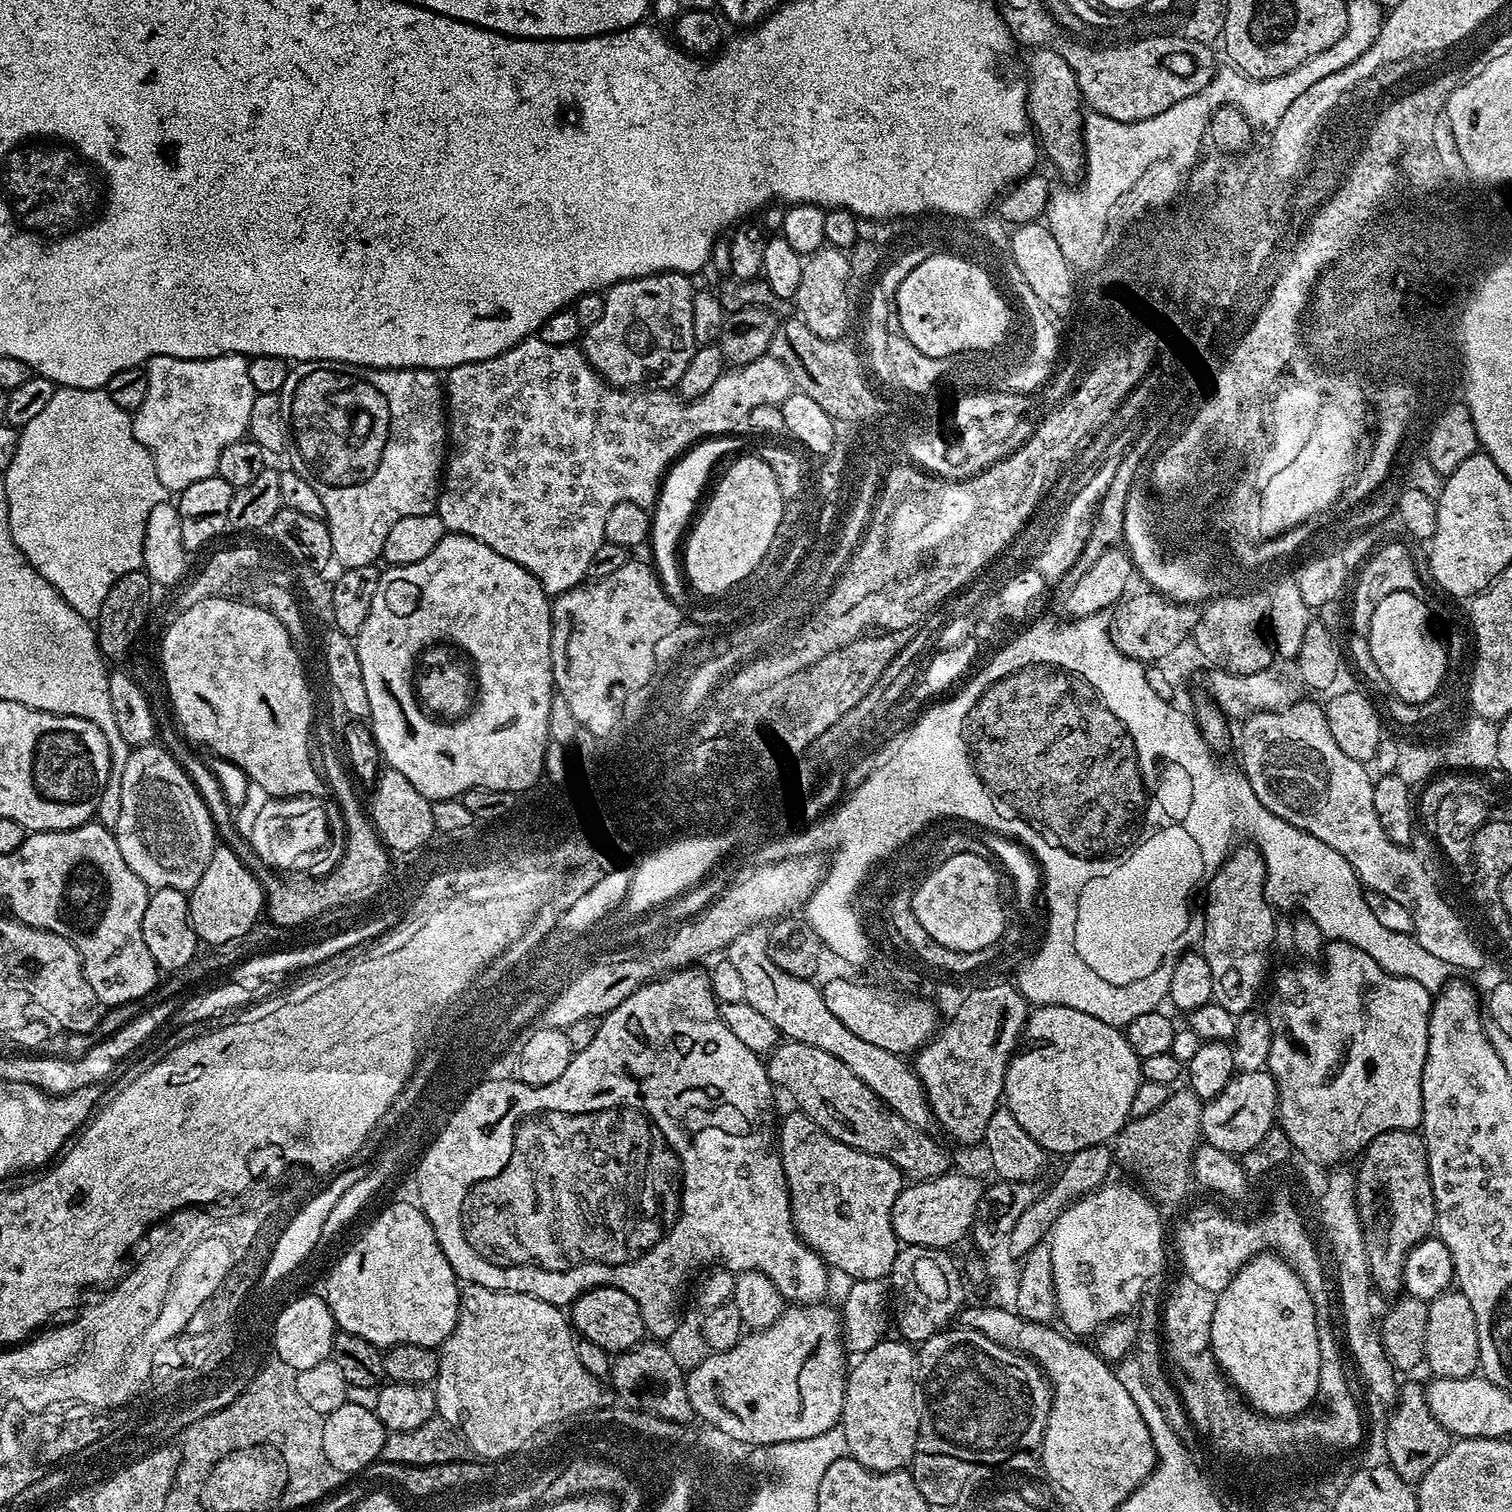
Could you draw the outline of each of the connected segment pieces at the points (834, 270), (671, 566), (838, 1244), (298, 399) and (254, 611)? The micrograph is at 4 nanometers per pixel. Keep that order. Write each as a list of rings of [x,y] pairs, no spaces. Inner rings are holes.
[[[825,246],[810,256],[803,257],[802,279],[798,281],[798,294],[794,301],[795,311],[818,338],[843,340],[849,334],[848,323],[852,320],[853,301],[848,295],[850,274],[849,253],[839,248]]]
[[[728,434],[723,438],[708,438],[697,443],[695,447],[685,452],[679,460],[673,463],[662,481],[660,495],[654,505],[654,515],[652,516],[650,549],[652,548],[653,554],[656,555],[654,564],[658,569],[658,575],[661,581],[668,583],[666,591],[673,601],[680,602],[684,596],[683,590],[676,585],[679,580],[682,580],[682,568],[678,563],[678,545],[697,511],[696,499],[699,498],[700,491],[703,490],[704,483],[707,482],[708,475],[711,474],[712,467],[716,464],[716,459],[726,455],[727,452],[737,451],[736,453],[739,453],[741,451],[738,437],[739,435],[736,434]],[[692,511],[694,511],[693,516]],[[676,543],[678,543],[677,548]]]
[[[792,1110],[781,1126],[779,1123],[776,1149],[786,1174],[792,1225],[797,1236],[824,1259],[829,1269],[836,1271],[837,1268],[842,1275],[849,1276],[849,1281],[883,1281],[901,1249],[891,1222],[893,1204],[906,1184],[900,1168],[884,1157],[872,1157],[868,1152],[860,1152],[830,1138],[816,1122],[799,1110]]]
[[[301,360],[293,363],[288,370],[286,386],[278,393],[283,402],[290,429],[290,444],[296,447],[295,467],[314,486],[318,498],[322,498],[322,510],[330,530],[332,555],[341,569],[354,566],[376,564],[381,559],[386,534],[401,518],[410,518],[414,514],[430,514],[438,508],[438,497],[442,487],[442,473],[446,463],[446,445],[448,426],[446,423],[446,392],[435,371],[431,368],[360,368],[356,364],[343,364],[337,360]]]
[[[218,595],[206,598],[190,607],[176,620],[167,625],[164,632],[164,645],[160,648],[159,663],[162,665],[164,682],[166,685],[167,699],[170,701],[171,711],[175,719],[184,727],[184,732],[196,744],[205,744],[209,753],[229,760],[230,763],[240,767],[249,781],[259,791],[262,791],[269,798],[287,798],[289,796],[315,796],[317,792],[325,789],[326,781],[316,768],[312,765],[314,760],[314,748],[310,743],[310,737],[314,732],[314,719],[312,720],[312,692],[308,689],[308,680],[304,677],[304,664],[300,661],[300,656],[296,653],[297,646],[294,639],[288,633],[288,627],[280,621],[280,618],[272,612],[267,612],[264,608],[259,608],[253,604],[245,604],[243,599],[228,600],[227,595]]]

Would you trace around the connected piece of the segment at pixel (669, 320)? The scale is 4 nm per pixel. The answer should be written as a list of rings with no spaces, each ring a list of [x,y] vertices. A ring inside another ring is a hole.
[[[657,272],[654,276],[623,280],[603,293],[605,310],[602,318],[583,333],[582,351],[607,384],[625,390],[644,385],[652,390],[668,390],[679,385],[698,347],[694,338],[694,287],[688,280],[691,279],[682,272]]]

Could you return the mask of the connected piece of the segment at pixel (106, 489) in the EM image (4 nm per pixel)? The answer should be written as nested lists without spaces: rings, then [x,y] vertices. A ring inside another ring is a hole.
[[[57,387],[54,398],[46,402],[46,406],[36,415],[31,422],[26,422],[26,426],[20,429],[20,441],[18,450],[14,457],[14,462],[2,474],[2,483],[6,486],[6,502],[8,503],[8,524],[10,534],[22,550],[22,554],[28,559],[28,562],[58,590],[58,594],[78,614],[82,614],[89,622],[95,621],[102,610],[102,602],[106,602],[106,594],[110,594],[110,586],[122,578],[122,574],[141,571],[144,567],[144,535],[146,534],[146,522],[150,518],[150,510],[154,506],[165,503],[169,499],[170,493],[162,482],[158,482],[158,470],[154,466],[154,458],[142,442],[136,440],[132,433],[132,416],[126,410],[122,410],[110,398],[110,394],[105,392],[104,388],[66,388]]]

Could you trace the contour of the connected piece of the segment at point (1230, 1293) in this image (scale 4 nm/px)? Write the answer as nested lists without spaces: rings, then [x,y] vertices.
[[[1263,1251],[1242,1265],[1231,1280],[1222,1288],[1216,1296],[1216,1309],[1212,1314],[1212,1325],[1210,1326],[1209,1342],[1210,1351],[1221,1373],[1230,1381],[1231,1387],[1243,1397],[1248,1404],[1264,1416],[1296,1418],[1307,1413],[1317,1398],[1319,1390],[1319,1366],[1320,1354],[1318,1344],[1318,1330],[1315,1322],[1315,1306],[1312,1305],[1311,1295],[1307,1293],[1307,1288],[1303,1284],[1303,1279],[1299,1277],[1295,1269],[1288,1264],[1280,1255],[1273,1251]]]

